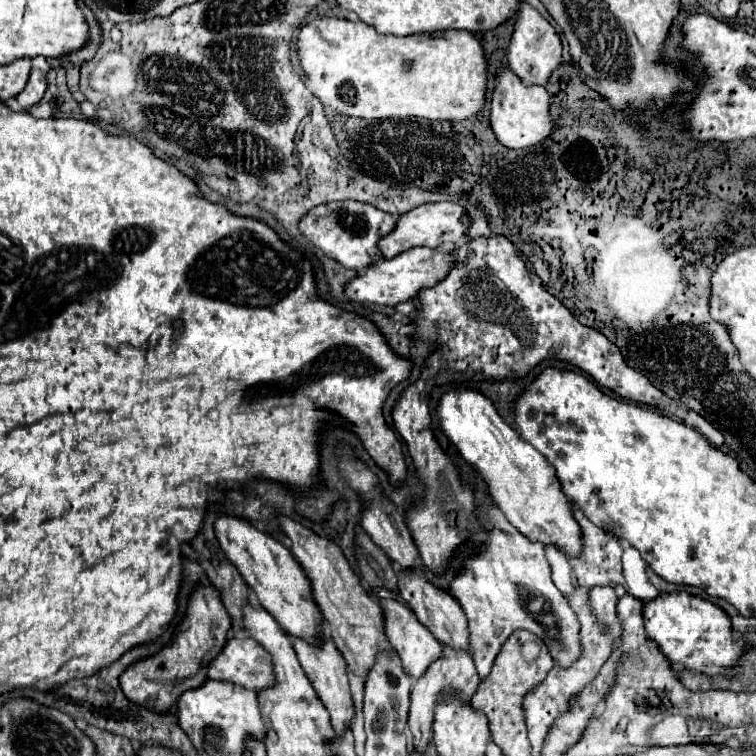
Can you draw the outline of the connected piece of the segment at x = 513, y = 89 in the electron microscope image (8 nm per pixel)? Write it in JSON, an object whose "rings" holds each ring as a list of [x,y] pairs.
{"rings":[[[501,71],[491,101],[491,127],[497,141],[509,149],[525,149],[547,139],[553,133],[549,105],[549,93],[543,87],[523,87],[513,71]]]}

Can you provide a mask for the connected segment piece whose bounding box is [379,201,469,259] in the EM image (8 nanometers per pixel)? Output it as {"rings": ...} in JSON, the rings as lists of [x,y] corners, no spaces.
{"rings":[[[427,203],[421,207],[415,207],[413,211],[401,215],[395,231],[391,231],[391,235],[385,235],[379,241],[379,251],[383,255],[383,259],[393,259],[395,255],[413,249],[413,247],[439,247],[439,239],[443,233],[451,233],[455,229],[461,229],[463,233],[467,233],[469,225],[461,223],[461,217],[465,217],[467,211],[465,207],[457,205],[457,203]]]}

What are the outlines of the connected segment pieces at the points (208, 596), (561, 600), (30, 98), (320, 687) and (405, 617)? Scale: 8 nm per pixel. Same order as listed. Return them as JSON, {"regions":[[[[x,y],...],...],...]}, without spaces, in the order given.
{"regions":[[[[213,587],[197,589],[189,599],[189,609],[183,627],[185,629],[175,637],[171,645],[167,645],[155,657],[131,665],[121,675],[121,689],[129,701],[153,713],[169,713],[175,709],[175,703],[183,695],[183,691],[201,687],[207,681],[207,667],[223,651],[227,643],[227,631],[231,629],[231,617],[219,599],[219,591],[215,591]]],[[[489,503],[487,509],[493,525],[487,553],[479,553],[477,559],[469,559],[465,569],[451,581],[453,597],[461,603],[469,621],[479,681],[487,679],[501,645],[521,627],[543,639],[559,667],[569,669],[581,655],[581,625],[563,593],[551,581],[551,567],[543,545],[531,543],[525,535],[521,535],[493,503]]],[[[37,67],[31,69],[31,75],[29,75],[29,81],[27,81],[27,87],[17,95],[17,101],[23,109],[29,109],[33,105],[37,105],[43,95],[45,95],[45,89],[47,89],[47,77],[43,71],[39,71]]],[[[293,639],[293,647],[297,651],[297,657],[303,665],[305,675],[309,677],[319,699],[323,701],[323,705],[331,713],[331,725],[333,725],[335,733],[343,737],[345,731],[351,727],[351,721],[353,721],[353,715],[355,715],[355,705],[353,705],[353,699],[351,699],[349,679],[347,679],[347,665],[343,663],[343,657],[339,655],[339,651],[337,651],[337,647],[333,645],[331,639],[323,639],[323,647],[309,645],[309,643],[303,643],[299,639]]],[[[381,599],[381,607],[387,611],[387,637],[391,639],[403,671],[411,677],[411,679],[419,679],[433,661],[443,657],[443,647],[441,643],[435,643],[435,637],[419,623],[419,619],[415,619],[415,613],[405,607],[401,601],[397,599]]]]}

